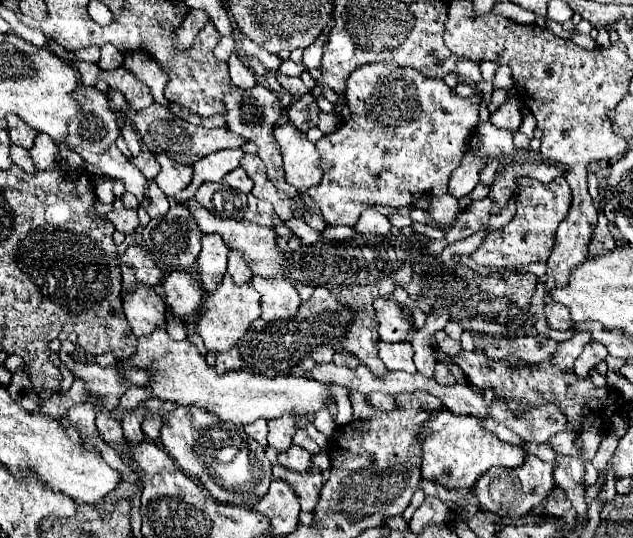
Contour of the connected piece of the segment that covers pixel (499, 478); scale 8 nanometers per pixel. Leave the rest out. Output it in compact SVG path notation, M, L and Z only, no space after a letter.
M526 455L524 463L516 469L502 469L492 467L488 473L484 473L476 485L476 497L480 499L480 507L484 511L490 511L496 517L508 519L508 517L522 517L532 511L532 507L540 505L546 495L554 489L552 479L552 463L540 461L536 455Z

